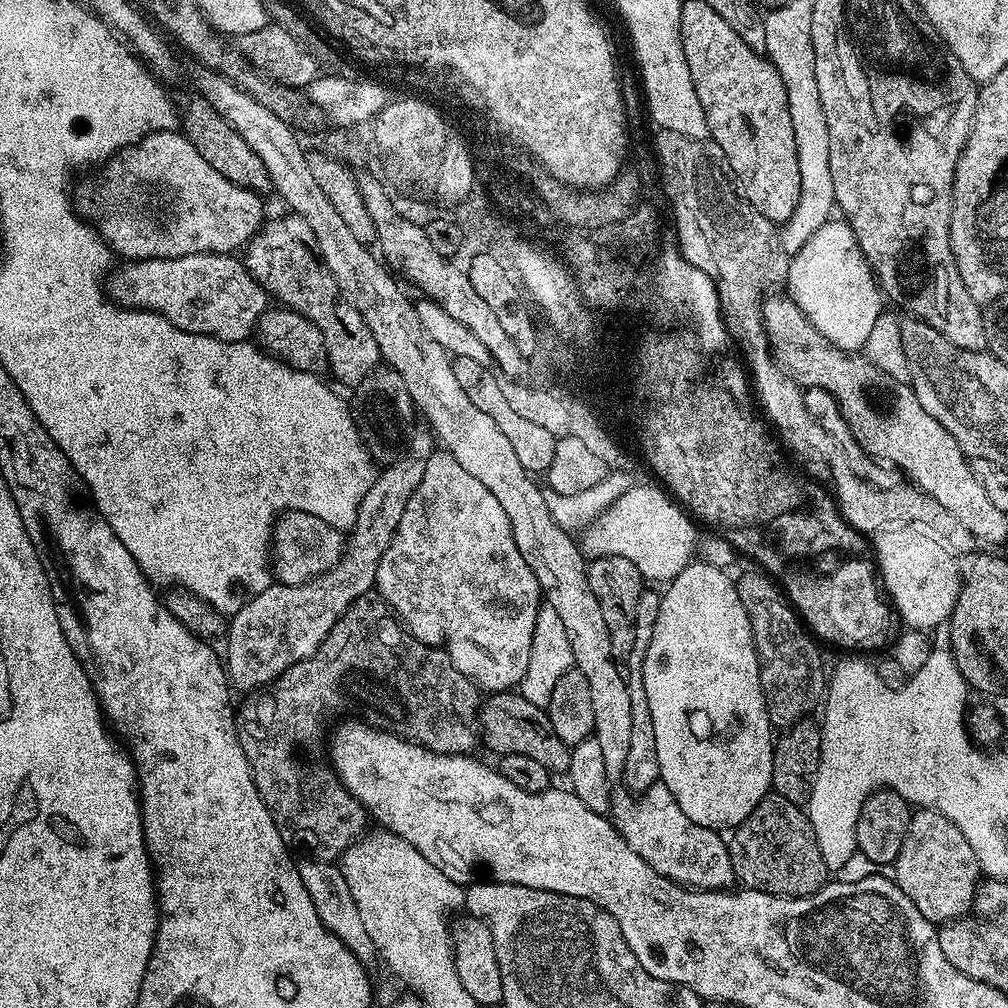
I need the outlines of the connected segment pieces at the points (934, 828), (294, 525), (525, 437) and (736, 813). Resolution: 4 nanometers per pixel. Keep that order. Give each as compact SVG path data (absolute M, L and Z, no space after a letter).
M933 808L913 811L894 871L896 885L904 891L906 898L910 898L926 919L937 926L958 920L971 909L972 899L982 880L978 858L974 858L974 849L970 842L966 842L962 830Z
M289 510L274 525L274 559L270 568L279 583L304 584L313 576L329 572L343 556L345 547L345 533L337 525L314 514Z
M455 357L452 369L455 380L462 385L462 391L470 398L470 402L474 402L474 406L478 406L478 410L482 410L482 414L488 415L494 421L494 426L498 426L498 430L502 430L502 434L506 434L507 441L510 442L510 446L514 446L514 454L518 454L518 462L522 462L524 469L529 474L547 473L550 462L554 462L557 438L552 436L550 431L538 426L537 423L517 415L517 412L509 407L509 403L506 402L505 395L500 389L501 381L491 367L482 366L481 363L474 362L471 358Z
M691 562L686 565L677 577L674 577L671 583L663 590L664 597L660 600L660 609L656 612L656 621L652 624L652 633L648 636L648 649L644 652L644 665L640 668L640 680L644 683L644 700L648 703L647 719L654 726L654 746L658 754L658 766L660 767L659 783L665 784L670 790L670 794L674 794L674 802L678 802L678 806L682 806L682 814L686 814L686 818L690 818L690 822L698 822L698 826L706 826L707 828L715 828L717 830L731 830L737 828L745 818L750 814L750 810L754 810L754 806L758 806L758 802L762 802L762 798L768 795L772 788L772 750L774 747L774 729L770 718L766 714L766 701L764 701L764 691L760 685L760 660L756 657L756 643L752 641L752 627L750 626L750 618L746 618L746 610L742 606L742 598L738 598L738 590L734 583L733 577L728 577L729 573L722 568L715 568L703 562Z

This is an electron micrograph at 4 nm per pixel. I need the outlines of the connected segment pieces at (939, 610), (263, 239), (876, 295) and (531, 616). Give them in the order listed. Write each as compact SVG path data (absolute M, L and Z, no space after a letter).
M897 526L885 528L883 532L875 533L876 558L879 575L882 577L882 588L890 601L897 617L908 623L912 630L925 630L924 628L936 628L939 624L947 625L952 619L952 611L958 602L960 585L962 583L962 568L956 565L952 552L940 540L932 537L933 533L921 530L916 526Z
M295 214L287 215L280 216L277 220L269 219L248 241L248 256L243 257L244 264L250 275L264 287L265 293L273 297L276 295L283 307L299 312L311 324L316 325L328 351L327 367L333 368L342 383L359 386L378 367L372 361L374 334L370 334L362 314L356 308L349 307L348 316L336 313L338 289L330 270L316 251L314 230L310 230L306 218Z
M843 218L827 220L818 230L818 234L814 234L814 238L810 238L810 242L806 242L806 246L802 246L802 250L795 252L789 259L786 288L800 309L808 315L808 320L812 325L830 343L838 346L844 352L856 354L863 349L867 338L870 337L870 330L873 329L874 322L882 312L882 306L880 306L882 289L871 266L864 259L854 230Z
M436 450L424 461L422 482L414 490L410 502L406 502L406 514L402 514L402 522L398 522L398 530L394 534L390 546L386 546L386 554L382 554L382 562L378 562L378 574L374 588L379 596L392 607L392 611L403 621L413 636L418 637L424 644L443 645L449 658L454 662L454 666L458 666L458 670L462 670L471 678L472 683L483 689L485 693L491 694L515 689L523 680L528 669L530 646L534 638L534 622L542 603L540 583L534 570L530 570L526 558L522 558L522 554L514 542L508 515L506 510L502 510L498 498L494 498L494 494L490 494L490 490L486 490L486 486L482 486L482 482L478 482L478 478L474 478L466 470L462 470L462 466L454 459L452 453Z

